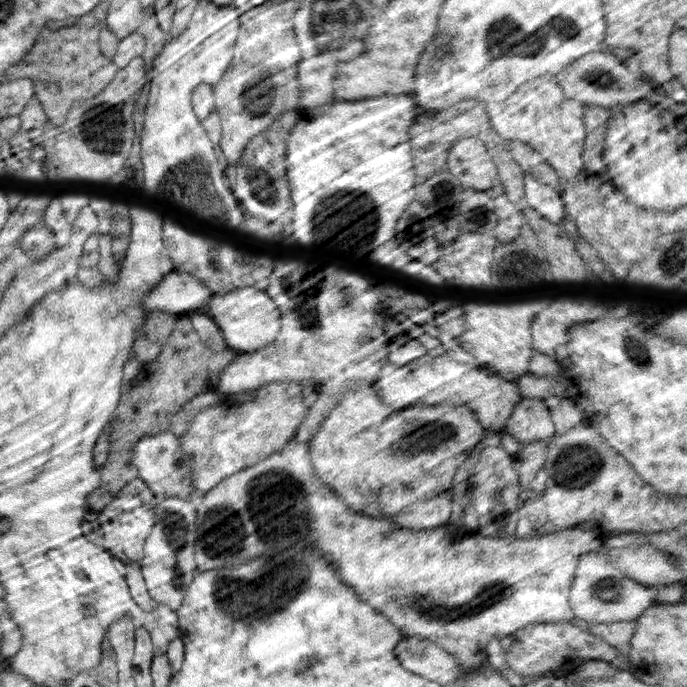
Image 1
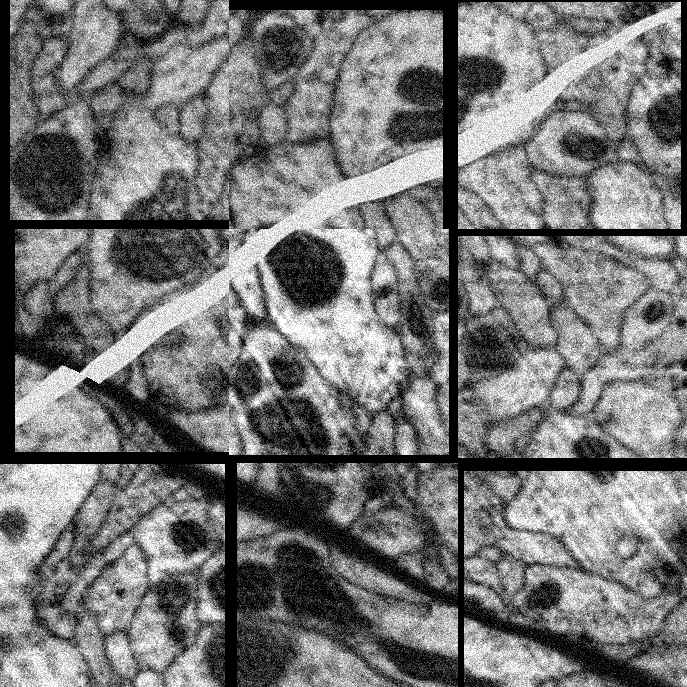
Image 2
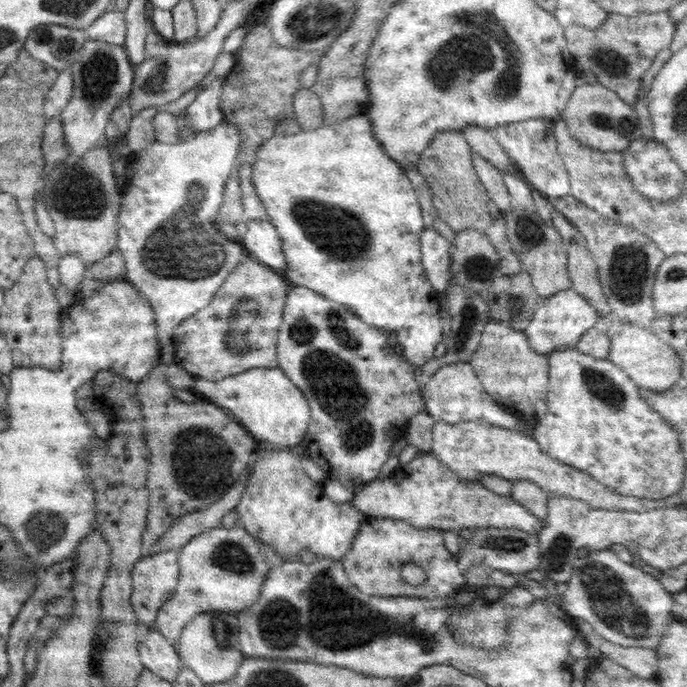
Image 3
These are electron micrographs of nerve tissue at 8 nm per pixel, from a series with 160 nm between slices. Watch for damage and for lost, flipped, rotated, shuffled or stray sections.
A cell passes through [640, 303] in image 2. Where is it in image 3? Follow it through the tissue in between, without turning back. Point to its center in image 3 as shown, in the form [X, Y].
[676, 289]

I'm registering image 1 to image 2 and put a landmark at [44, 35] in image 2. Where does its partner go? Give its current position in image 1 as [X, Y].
[108, 5]

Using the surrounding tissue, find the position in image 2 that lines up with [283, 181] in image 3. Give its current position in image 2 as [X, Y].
[245, 196]

